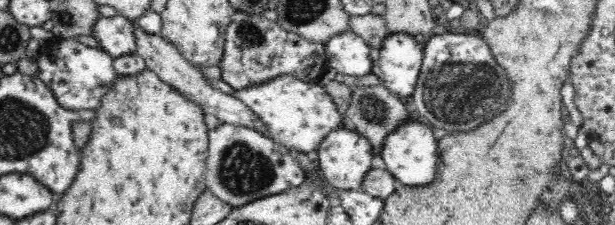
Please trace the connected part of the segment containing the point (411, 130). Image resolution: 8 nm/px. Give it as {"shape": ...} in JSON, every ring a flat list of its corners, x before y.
{"shape":[[408,119,402,123,396,131,392,131,384,139,382,151,379,156,384,160,386,169,404,185,420,187,428,185,436,177,436,165,438,165,438,153,436,153,436,137,434,131,428,125,422,125,414,119]]}

